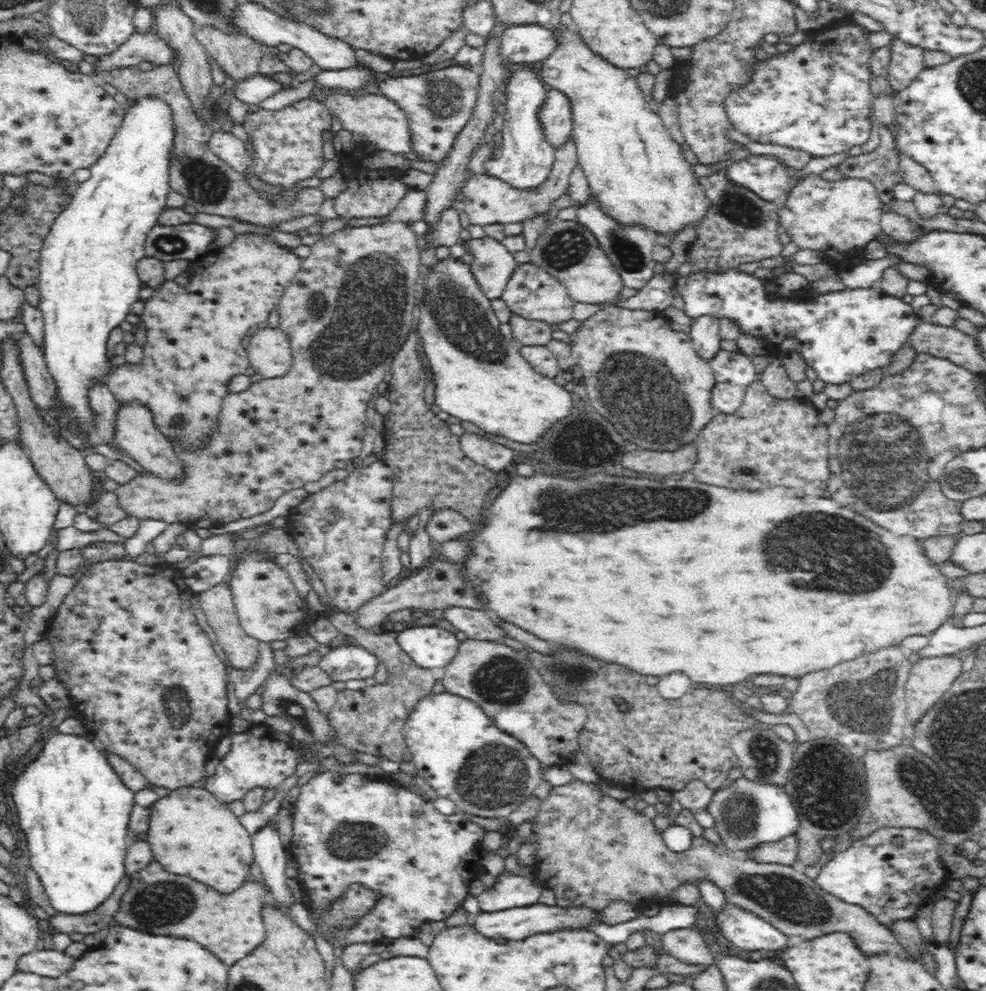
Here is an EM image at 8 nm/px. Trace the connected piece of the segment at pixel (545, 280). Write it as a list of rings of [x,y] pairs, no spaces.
[[[532,262],[517,265],[514,272],[510,274],[500,299],[504,301],[505,306],[513,315],[522,319],[544,321],[549,325],[560,325],[562,322],[570,320],[575,303],[564,285],[560,284],[555,276],[548,274],[539,265]]]

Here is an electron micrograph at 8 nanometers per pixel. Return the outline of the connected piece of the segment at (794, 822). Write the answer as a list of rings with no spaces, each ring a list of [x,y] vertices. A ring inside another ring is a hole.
[[[746,777],[717,789],[703,812],[714,815],[714,829],[721,838],[720,845],[732,851],[746,852],[760,842],[782,840],[794,835],[798,828],[798,815],[786,787],[782,789],[772,784],[752,783]]]

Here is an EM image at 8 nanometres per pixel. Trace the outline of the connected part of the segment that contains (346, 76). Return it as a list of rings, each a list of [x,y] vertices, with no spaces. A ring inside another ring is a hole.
[[[356,67],[344,71],[320,71],[315,75],[316,88],[345,89],[348,91],[363,89],[373,81],[373,72],[364,67]]]

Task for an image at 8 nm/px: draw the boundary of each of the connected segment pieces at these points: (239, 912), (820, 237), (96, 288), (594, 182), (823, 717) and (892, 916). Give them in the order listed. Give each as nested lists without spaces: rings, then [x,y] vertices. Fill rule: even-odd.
[[[150,864],[148,868],[144,868],[144,871],[131,880],[131,887],[123,894],[114,920],[120,925],[136,928],[137,931],[146,934],[178,936],[178,938],[194,940],[194,942],[198,942],[198,944],[202,944],[204,948],[210,950],[226,966],[231,967],[234,962],[244,958],[264,940],[265,935],[258,934],[260,930],[264,932],[260,910],[262,910],[264,900],[269,896],[269,893],[260,886],[260,883],[254,880],[244,884],[244,888],[240,888],[240,892],[232,892],[232,896],[216,896],[216,892],[212,892],[212,888],[204,888],[204,884],[194,882],[192,878],[176,876],[176,874],[166,872],[162,866]]]
[[[809,175],[790,189],[785,204],[779,209],[779,224],[782,231],[785,231],[791,242],[800,250],[821,251],[824,253],[825,261],[835,264],[844,262],[850,252],[858,251],[873,243],[873,237],[880,228],[880,216],[884,198],[878,194],[877,189],[868,181],[850,178],[830,182],[824,180],[820,175]]]
[[[140,99],[139,103],[134,103],[131,107],[126,107],[127,112],[124,116],[123,124],[116,134],[116,140],[112,140],[112,146],[108,148],[107,154],[100,159],[94,167],[90,168],[91,176],[85,182],[79,184],[76,193],[71,196],[70,204],[64,208],[55,218],[48,236],[45,236],[44,248],[41,249],[40,268],[39,268],[39,282],[38,287],[40,291],[39,309],[42,311],[44,338],[41,341],[41,350],[44,357],[45,366],[48,367],[48,372],[52,375],[53,384],[56,387],[56,396],[53,399],[53,405],[50,412],[55,411],[54,420],[58,422],[58,434],[51,429],[53,438],[59,442],[67,442],[60,434],[60,430],[70,430],[74,436],[78,438],[87,438],[88,434],[92,434],[95,428],[98,427],[98,416],[95,414],[95,409],[92,407],[91,399],[93,393],[102,387],[106,387],[107,380],[114,374],[117,367],[112,366],[110,359],[112,351],[108,344],[111,332],[119,329],[118,326],[126,320],[126,316],[130,314],[132,304],[138,300],[138,292],[142,288],[142,281],[139,279],[137,273],[137,264],[140,260],[147,257],[145,252],[145,244],[152,227],[157,225],[162,211],[167,207],[168,195],[172,192],[169,186],[169,153],[173,150],[173,123],[172,116],[170,116],[170,109],[166,103],[162,103],[158,99]]]
[[[558,23],[550,26],[550,31],[555,45],[543,60],[542,67],[537,69],[537,76],[544,86],[564,93],[568,99],[579,165],[591,192],[599,197],[603,208],[623,224],[646,225],[656,234],[667,236],[700,220],[708,208],[708,199],[704,198],[704,191],[680,144],[672,139],[662,120],[648,105],[648,97],[642,94],[636,77],[631,76],[628,69],[618,68],[596,54],[577,30],[574,32]]]
[[[889,645],[861,653],[852,661],[844,661],[820,672],[809,672],[798,678],[799,687],[789,697],[789,711],[804,722],[814,738],[837,740],[855,758],[861,758],[868,750],[890,749],[901,744],[902,731],[908,722],[908,700],[904,683],[909,675],[909,653],[902,645]]]
[[[887,826],[875,831],[876,834],[862,837],[843,852],[822,860],[815,881],[845,903],[861,906],[884,926],[914,920],[918,909],[933,901],[935,892],[948,879],[938,850],[942,839],[929,831],[908,827]],[[897,836],[904,838],[901,847],[892,842]]]

